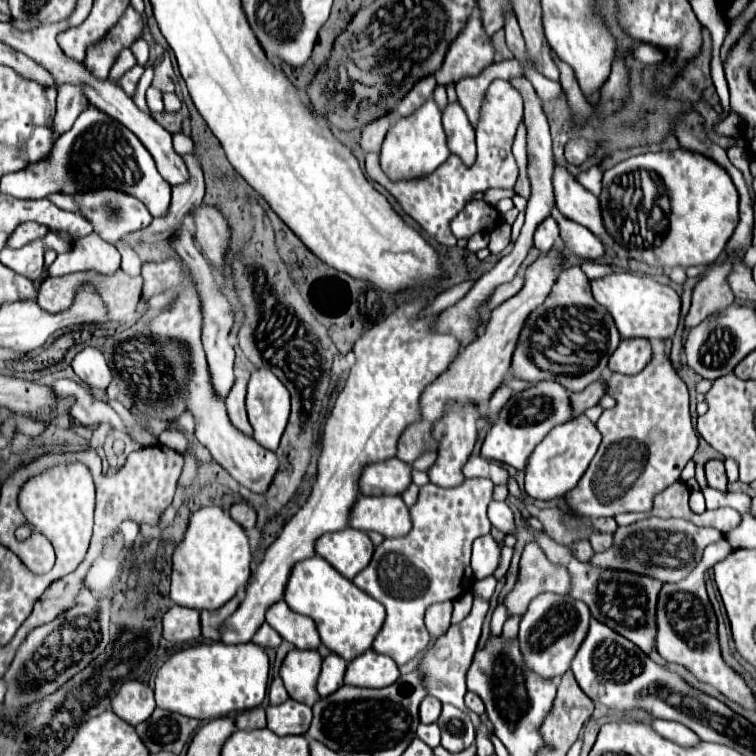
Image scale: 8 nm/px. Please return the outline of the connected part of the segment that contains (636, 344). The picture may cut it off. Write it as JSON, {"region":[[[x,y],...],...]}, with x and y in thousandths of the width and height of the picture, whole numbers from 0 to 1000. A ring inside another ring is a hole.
{"region":[[[856,447],[821,450],[819,460],[806,476],[806,489],[819,495],[845,495],[861,479],[861,455]]]}

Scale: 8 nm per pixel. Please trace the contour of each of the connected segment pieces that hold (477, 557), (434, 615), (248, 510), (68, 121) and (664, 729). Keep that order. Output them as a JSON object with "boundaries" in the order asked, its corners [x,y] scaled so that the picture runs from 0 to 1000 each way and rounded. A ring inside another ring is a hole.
{"boundaries":[[[[649,706],[636,709],[626,717],[623,751],[626,751],[628,767],[652,762],[652,757],[660,751],[660,743],[663,743],[663,722],[652,714]]],[[[586,796],[586,799],[575,799],[565,807],[562,812],[562,825],[565,833],[570,839],[570,844],[581,844],[583,839],[589,839],[589,833],[597,825],[597,810],[599,810],[599,796]]],[[[327,664],[308,667],[308,669],[303,672],[303,680],[306,680],[306,685],[311,685],[311,690],[319,693],[324,701],[335,701],[335,698],[337,698],[340,680],[337,680],[335,669],[329,669]]],[[[89,111],[78,114],[75,148],[70,153],[70,167],[67,167],[70,183],[78,183],[83,175],[89,175],[97,167],[99,156],[107,151],[112,138],[115,138],[115,130],[104,116],[89,114]]],[[[864,952],[864,963],[882,979],[898,984],[898,987],[919,987],[925,981],[925,974],[917,971],[909,960],[898,955],[885,955],[885,952]]]]}

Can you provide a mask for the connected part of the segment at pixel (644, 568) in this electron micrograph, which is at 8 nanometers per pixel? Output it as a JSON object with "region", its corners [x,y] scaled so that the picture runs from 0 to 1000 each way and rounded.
{"region":[[[858,683],[832,696],[819,696],[811,709],[811,722],[787,730],[779,746],[806,754],[829,754],[845,762],[861,762],[877,772],[903,767],[925,743],[930,728],[951,714],[954,706],[946,698],[925,698],[909,688],[877,688]]]}

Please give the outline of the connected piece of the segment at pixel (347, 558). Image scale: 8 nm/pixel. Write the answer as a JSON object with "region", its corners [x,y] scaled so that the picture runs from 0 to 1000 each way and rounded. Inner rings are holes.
{"region":[[[456,698],[419,712],[417,730],[456,765],[467,767],[470,759],[488,746],[493,735],[493,720],[483,704]]]}

